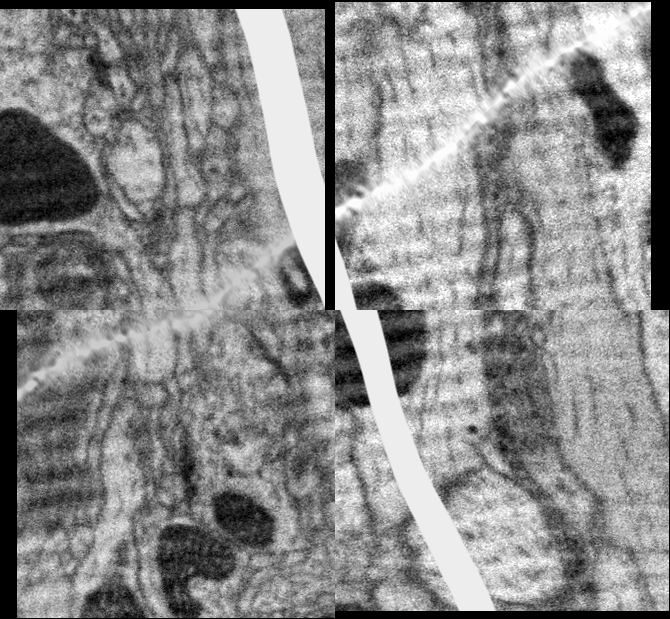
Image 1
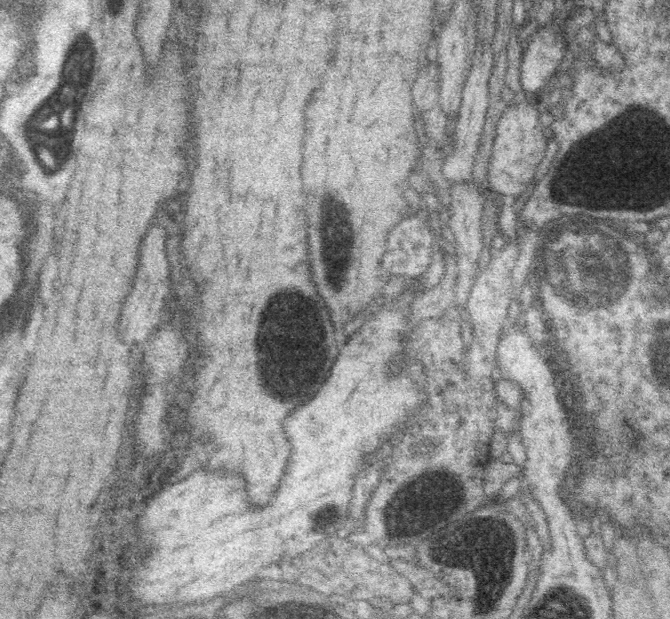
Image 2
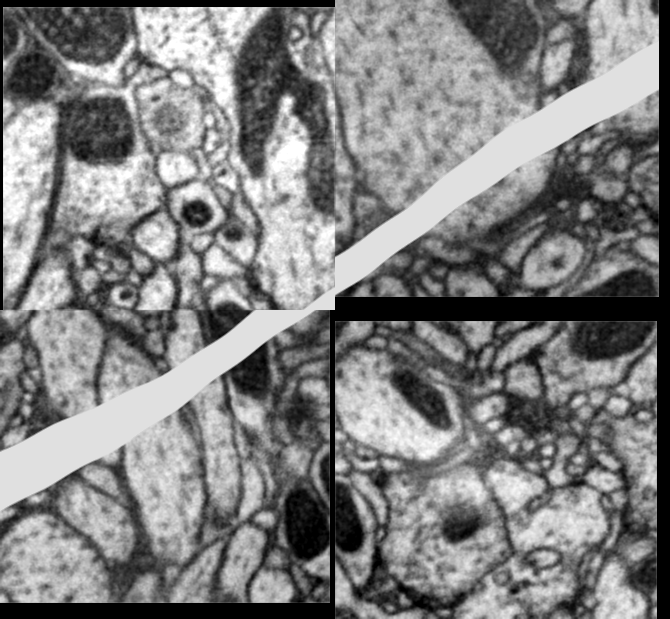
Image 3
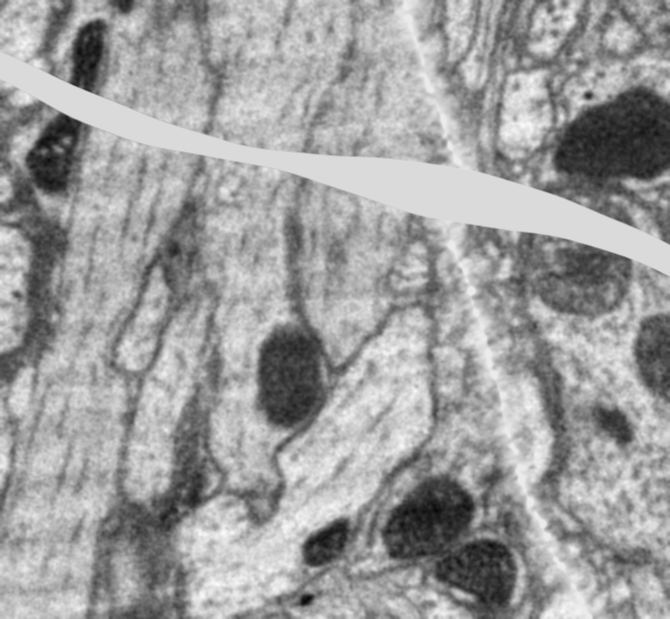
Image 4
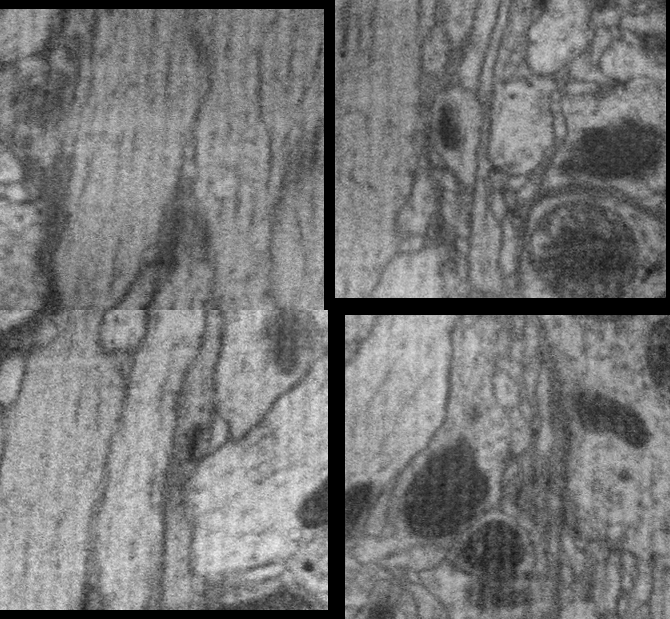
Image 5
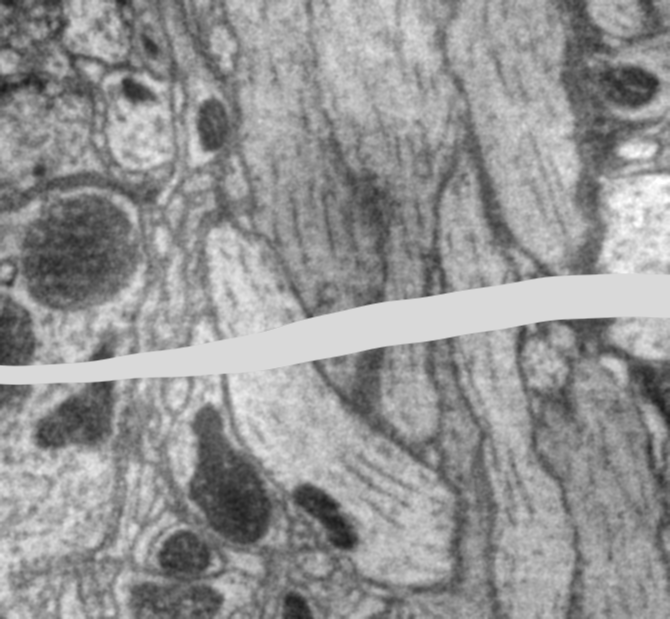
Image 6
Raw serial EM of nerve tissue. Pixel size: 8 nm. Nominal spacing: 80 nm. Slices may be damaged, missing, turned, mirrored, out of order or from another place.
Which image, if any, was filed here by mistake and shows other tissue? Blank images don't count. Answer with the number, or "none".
3

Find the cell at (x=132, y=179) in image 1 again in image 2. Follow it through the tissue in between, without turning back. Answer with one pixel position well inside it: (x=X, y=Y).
(x=519, y=146)

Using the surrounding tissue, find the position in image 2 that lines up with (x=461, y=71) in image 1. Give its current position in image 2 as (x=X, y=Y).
(x=212, y=79)

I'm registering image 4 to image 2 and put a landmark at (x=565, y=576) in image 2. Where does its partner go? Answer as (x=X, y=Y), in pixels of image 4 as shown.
(x=565, y=604)

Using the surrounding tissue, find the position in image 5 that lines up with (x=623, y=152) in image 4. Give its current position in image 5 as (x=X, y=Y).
(x=617, y=167)

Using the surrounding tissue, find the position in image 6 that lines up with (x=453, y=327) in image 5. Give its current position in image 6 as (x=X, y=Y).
(x=223, y=304)

